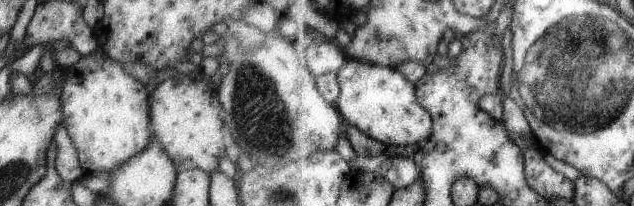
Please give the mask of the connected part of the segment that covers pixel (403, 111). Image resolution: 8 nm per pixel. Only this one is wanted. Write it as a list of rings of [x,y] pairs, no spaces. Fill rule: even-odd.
[[[350,58],[340,69],[342,95],[338,106],[350,124],[390,145],[420,145],[434,135],[433,113],[422,105],[418,86],[399,68]]]

